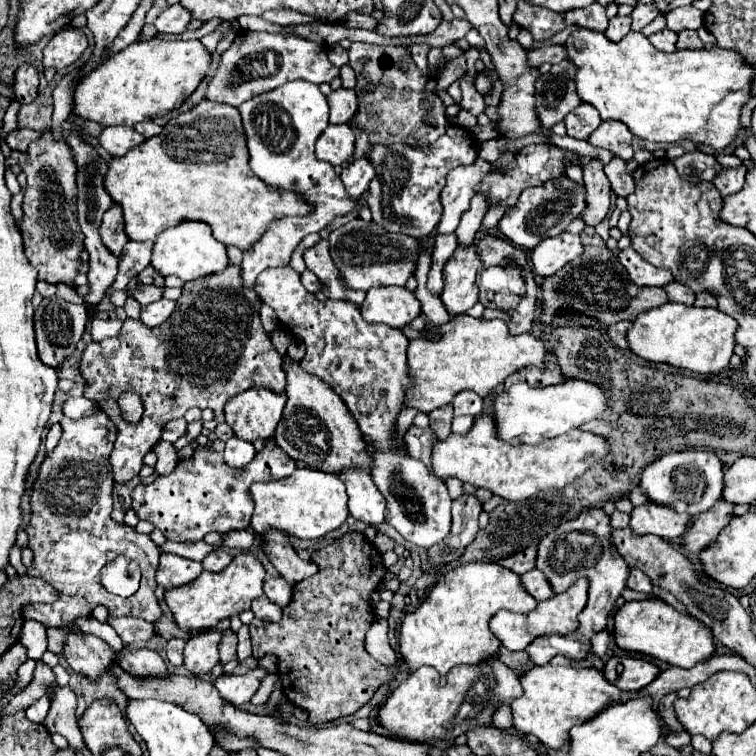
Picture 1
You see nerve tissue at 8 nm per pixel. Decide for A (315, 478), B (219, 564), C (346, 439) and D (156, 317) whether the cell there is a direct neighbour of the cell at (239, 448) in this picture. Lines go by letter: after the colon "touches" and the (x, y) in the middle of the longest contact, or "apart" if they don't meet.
A: apart
B: apart
C: apart
D: apart

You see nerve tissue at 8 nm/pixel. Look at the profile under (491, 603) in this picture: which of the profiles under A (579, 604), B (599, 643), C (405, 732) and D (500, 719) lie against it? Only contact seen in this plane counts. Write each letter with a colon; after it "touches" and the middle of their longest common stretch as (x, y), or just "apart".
A: touches (508, 610)
B: apart
C: touches (452, 667)
D: apart

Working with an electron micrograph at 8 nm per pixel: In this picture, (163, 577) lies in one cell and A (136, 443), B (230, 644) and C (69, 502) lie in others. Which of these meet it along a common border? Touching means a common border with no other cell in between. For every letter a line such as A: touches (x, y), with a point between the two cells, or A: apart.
A: apart
B: apart
C: touches (156, 569)

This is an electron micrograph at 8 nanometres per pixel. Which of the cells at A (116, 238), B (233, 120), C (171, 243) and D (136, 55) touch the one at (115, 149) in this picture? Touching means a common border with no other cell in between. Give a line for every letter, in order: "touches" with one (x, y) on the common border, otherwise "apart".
A: apart
B: touches (132, 148)
C: apart
D: touches (120, 124)

